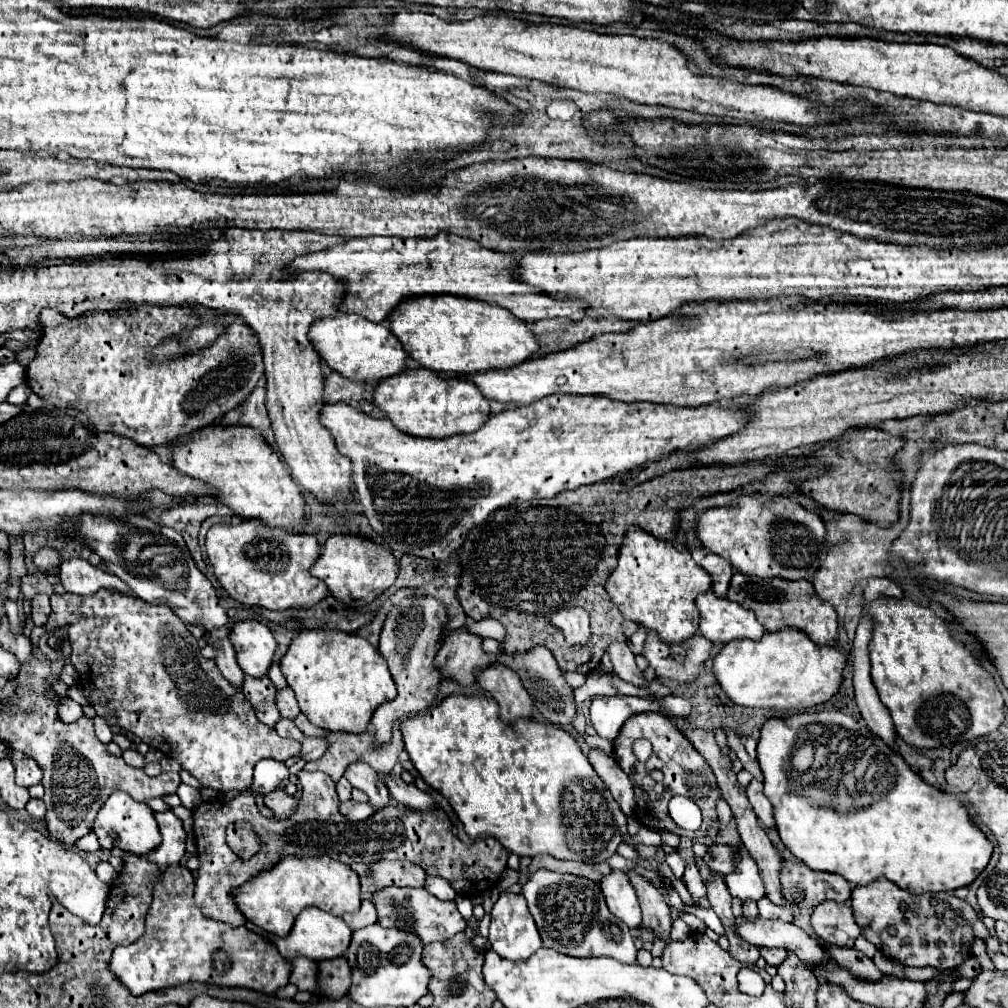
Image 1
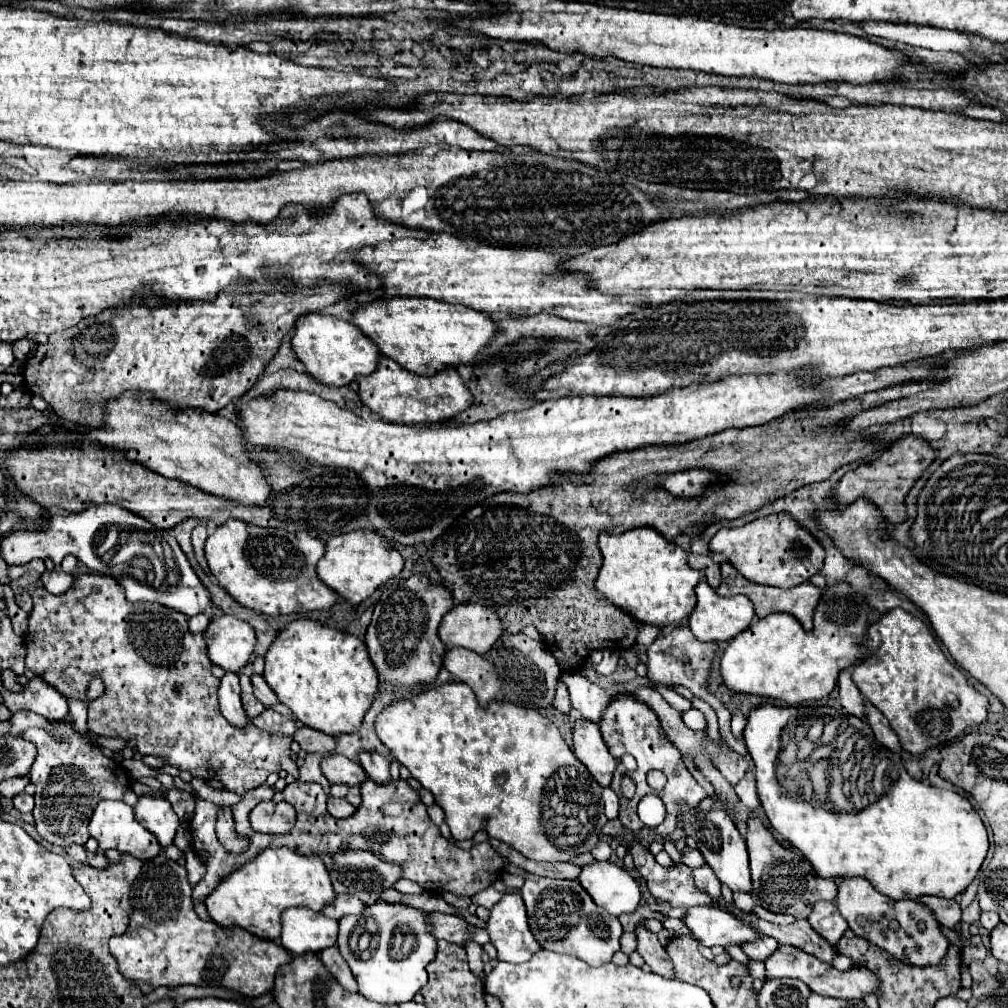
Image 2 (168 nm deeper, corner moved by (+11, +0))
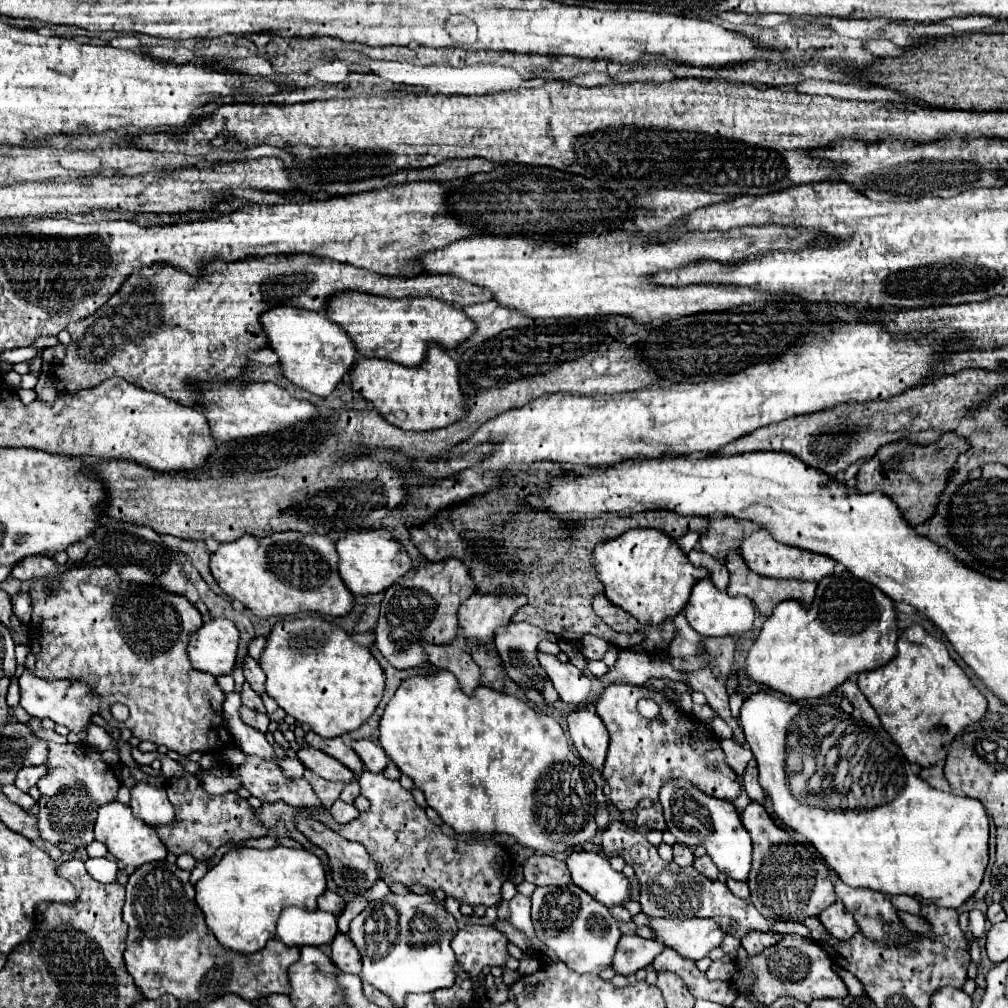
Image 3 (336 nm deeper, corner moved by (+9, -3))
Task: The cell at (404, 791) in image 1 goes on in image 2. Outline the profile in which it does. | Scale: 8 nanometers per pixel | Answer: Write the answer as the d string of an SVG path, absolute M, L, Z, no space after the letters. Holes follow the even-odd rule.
M363 753L363 757L359 757L359 763L367 771L367 775L379 785L387 785L391 781L387 759L381 757L379 753Z

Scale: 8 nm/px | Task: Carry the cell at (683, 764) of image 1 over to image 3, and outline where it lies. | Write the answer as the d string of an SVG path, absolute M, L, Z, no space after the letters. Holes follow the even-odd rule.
M615 682L601 692L595 710L611 734L603 768L603 778L611 786L609 800L619 812L637 810L637 826L647 826L649 830L665 830L665 820L659 804L659 788L661 784L675 778L685 778L697 784L697 788L701 788L705 794L717 796L721 800L735 800L741 796L739 776L729 768L721 740L705 722L697 720L693 714L683 712L661 692L647 686ZM641 698L655 700L661 706L661 714L653 720L643 718L637 712L637 702ZM643 798L651 798L653 806L639 808Z

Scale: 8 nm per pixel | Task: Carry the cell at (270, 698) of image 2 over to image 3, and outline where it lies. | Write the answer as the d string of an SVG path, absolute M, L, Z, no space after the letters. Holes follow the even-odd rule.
M249 654L243 658L243 676L257 694L265 692L265 672L257 664L257 660L253 660Z

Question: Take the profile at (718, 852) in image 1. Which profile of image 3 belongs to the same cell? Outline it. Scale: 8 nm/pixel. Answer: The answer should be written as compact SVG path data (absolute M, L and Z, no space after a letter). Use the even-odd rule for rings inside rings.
M673 844L673 860L679 866L691 866L693 864L693 850L685 844Z

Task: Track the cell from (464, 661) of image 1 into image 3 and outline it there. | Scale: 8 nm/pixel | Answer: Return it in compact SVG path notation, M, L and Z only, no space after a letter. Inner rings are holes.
M471 594L459 606L459 626L465 638L475 644L493 640L493 632L511 620L513 612L527 604L527 596L507 594Z

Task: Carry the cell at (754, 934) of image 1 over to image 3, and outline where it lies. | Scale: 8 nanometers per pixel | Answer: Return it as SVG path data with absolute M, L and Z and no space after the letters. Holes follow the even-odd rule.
M651 918L649 928L653 930L657 942L675 950L687 960L705 958L715 946L721 944L723 932L713 924L713 920L693 918L693 920L667 920Z

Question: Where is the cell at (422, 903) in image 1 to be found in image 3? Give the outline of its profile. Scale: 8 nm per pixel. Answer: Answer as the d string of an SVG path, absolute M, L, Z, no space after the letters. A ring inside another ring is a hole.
M463 926L451 946L463 972L473 978L475 986L485 966L505 968L509 958L507 936L493 926Z

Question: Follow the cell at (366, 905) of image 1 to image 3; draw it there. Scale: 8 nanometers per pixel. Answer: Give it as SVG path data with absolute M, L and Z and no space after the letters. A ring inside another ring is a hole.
M325 890L325 894L321 894L321 896L317 898L317 906L319 906L319 910L335 912L335 910L339 910L339 906L341 906L341 896L335 894L335 892L331 892L331 890Z

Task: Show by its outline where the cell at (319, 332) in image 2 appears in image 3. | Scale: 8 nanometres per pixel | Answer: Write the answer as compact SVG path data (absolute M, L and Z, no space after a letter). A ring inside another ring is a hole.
M275 306L261 314L261 326L269 348L279 358L283 376L315 396L329 396L355 362L357 352L353 342L337 324L329 322L325 314L293 306Z

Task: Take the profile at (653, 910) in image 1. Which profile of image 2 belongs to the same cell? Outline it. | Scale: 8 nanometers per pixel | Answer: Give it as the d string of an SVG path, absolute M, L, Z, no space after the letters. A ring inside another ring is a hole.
M639 921L635 935L637 935L637 951L645 959L645 963L653 969L653 973L671 979L673 977L671 975L671 959L667 957L665 947L659 943L657 933L649 931L645 921Z

